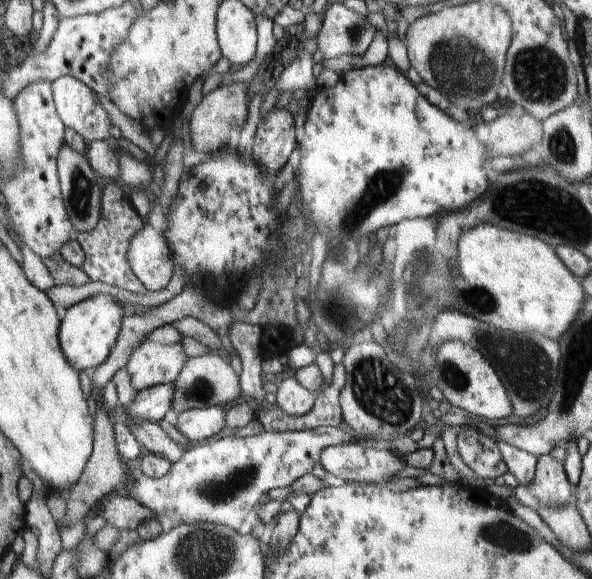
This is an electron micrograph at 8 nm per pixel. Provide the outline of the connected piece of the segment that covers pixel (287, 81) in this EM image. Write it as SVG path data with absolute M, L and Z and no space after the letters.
M305 48L298 51L297 56L284 69L277 81L276 86L281 89L281 93L302 88L306 90L318 88L312 72L317 59L318 55L312 55Z

